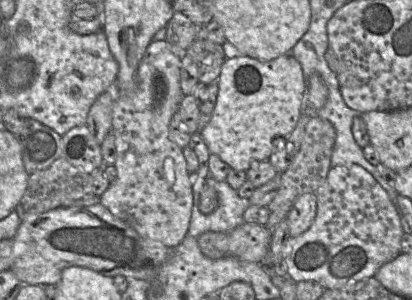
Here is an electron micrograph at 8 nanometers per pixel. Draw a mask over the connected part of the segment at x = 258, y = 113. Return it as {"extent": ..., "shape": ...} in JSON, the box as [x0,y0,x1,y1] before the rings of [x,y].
{"extent":[201,53,306,171],"shape":[[[231,53],[226,58],[217,81],[216,105],[201,136],[211,154],[219,156],[231,169],[247,171],[254,162],[268,160],[275,142],[294,130],[302,115],[306,79],[301,64],[291,54],[261,61],[243,54]]]}

